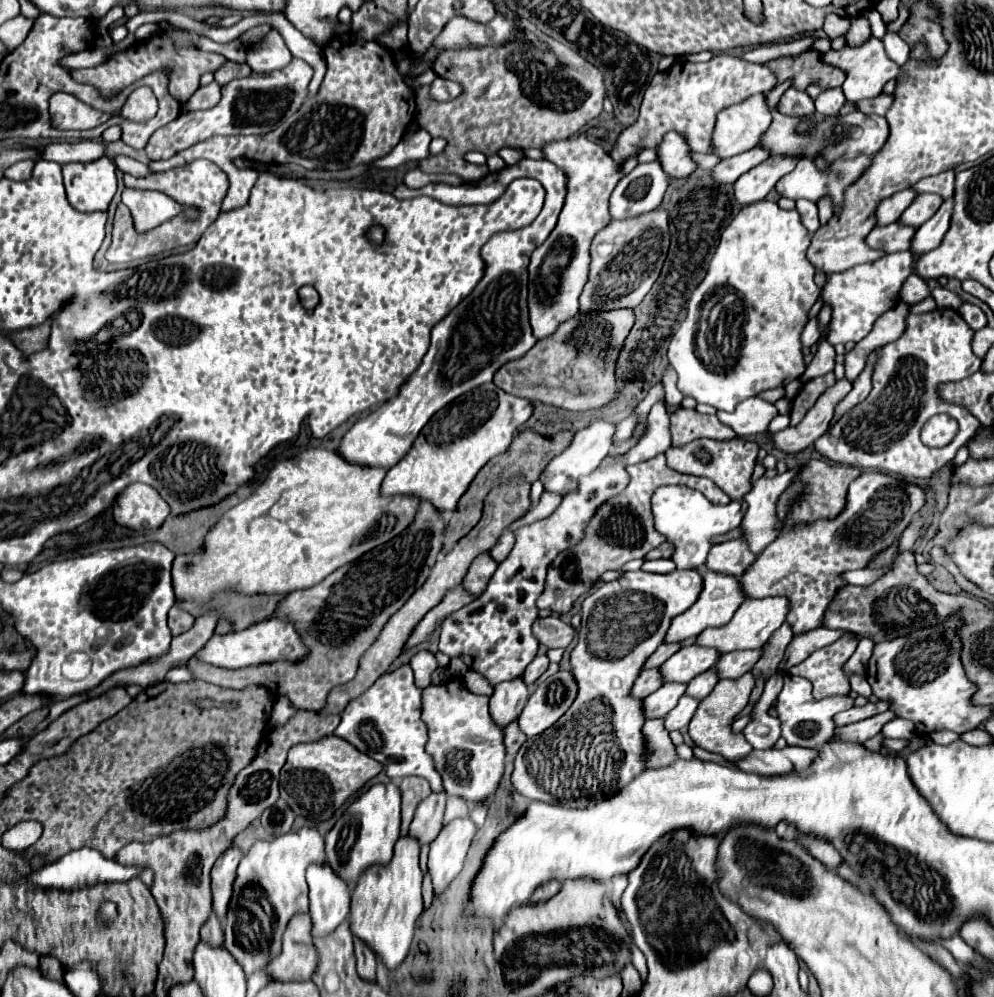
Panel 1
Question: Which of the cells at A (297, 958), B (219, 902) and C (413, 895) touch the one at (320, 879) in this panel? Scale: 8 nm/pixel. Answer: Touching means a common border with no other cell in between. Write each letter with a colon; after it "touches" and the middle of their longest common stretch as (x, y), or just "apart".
A: touches (310, 925)
B: apart
C: touches (348, 902)

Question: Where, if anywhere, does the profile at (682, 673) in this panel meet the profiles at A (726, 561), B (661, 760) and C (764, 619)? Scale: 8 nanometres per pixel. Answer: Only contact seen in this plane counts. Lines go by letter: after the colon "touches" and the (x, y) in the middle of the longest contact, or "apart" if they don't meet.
A: apart
B: apart
C: touches (708, 647)

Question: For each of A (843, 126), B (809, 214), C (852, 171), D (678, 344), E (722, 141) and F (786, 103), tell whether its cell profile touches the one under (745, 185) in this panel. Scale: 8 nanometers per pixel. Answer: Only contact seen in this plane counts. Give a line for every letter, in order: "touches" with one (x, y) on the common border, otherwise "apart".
A: touches (787, 153)
B: apart
C: touches (787, 173)
D: touches (753, 202)
E: apart
F: apart

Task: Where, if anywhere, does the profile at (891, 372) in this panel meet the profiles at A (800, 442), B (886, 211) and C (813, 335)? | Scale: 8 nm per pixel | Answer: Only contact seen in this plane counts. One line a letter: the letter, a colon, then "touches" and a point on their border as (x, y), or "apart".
A: touches (820, 436)
B: apart
C: apart

